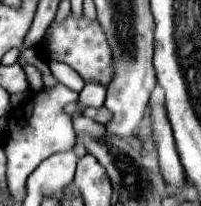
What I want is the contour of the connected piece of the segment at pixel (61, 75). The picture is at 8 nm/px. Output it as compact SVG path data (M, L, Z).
M50 62L50 66L52 66L50 70L52 70L54 78L56 78L60 84L68 86L68 88L74 90L74 92L80 92L80 90L84 88L84 80L80 78L80 74L76 74L74 70L70 70L70 66L60 64L60 62Z

